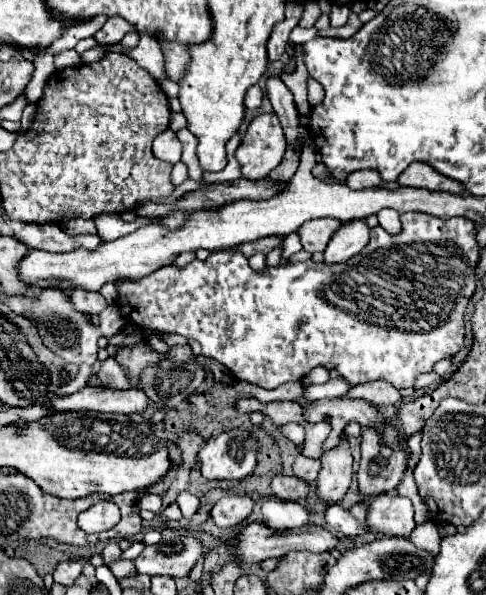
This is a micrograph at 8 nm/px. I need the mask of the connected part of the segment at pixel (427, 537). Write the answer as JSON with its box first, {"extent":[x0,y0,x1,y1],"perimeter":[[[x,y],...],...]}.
{"extent":[408,522,440,554],"perimeter":[[[424,522],[420,526],[416,526],[412,532],[410,532],[410,538],[408,538],[412,544],[420,546],[420,548],[426,548],[428,552],[434,552],[438,554],[438,548],[440,548],[440,534],[438,534],[438,526],[434,522]]]}

